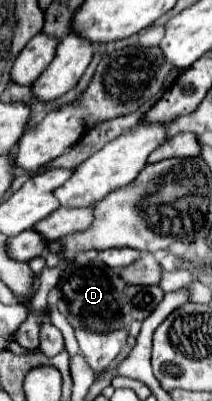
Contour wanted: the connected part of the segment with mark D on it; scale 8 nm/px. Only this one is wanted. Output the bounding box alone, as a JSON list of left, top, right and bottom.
[59,261,163,333]

